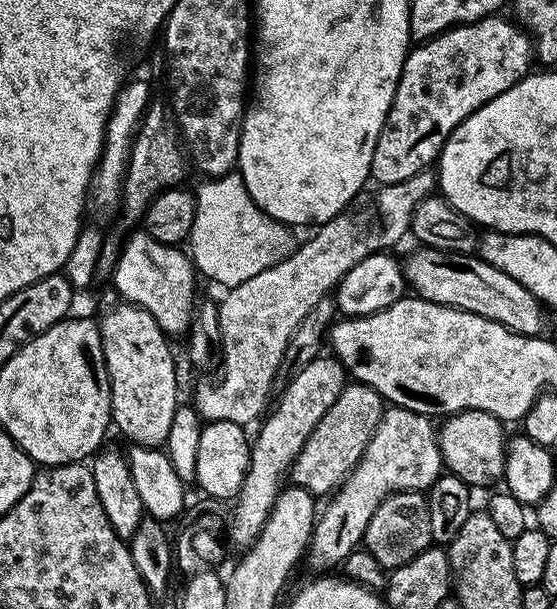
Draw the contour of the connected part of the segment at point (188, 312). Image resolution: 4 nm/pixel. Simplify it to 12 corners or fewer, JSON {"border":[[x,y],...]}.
{"border":[[122,243],[118,295],[184,335],[197,272],[176,245]]}

